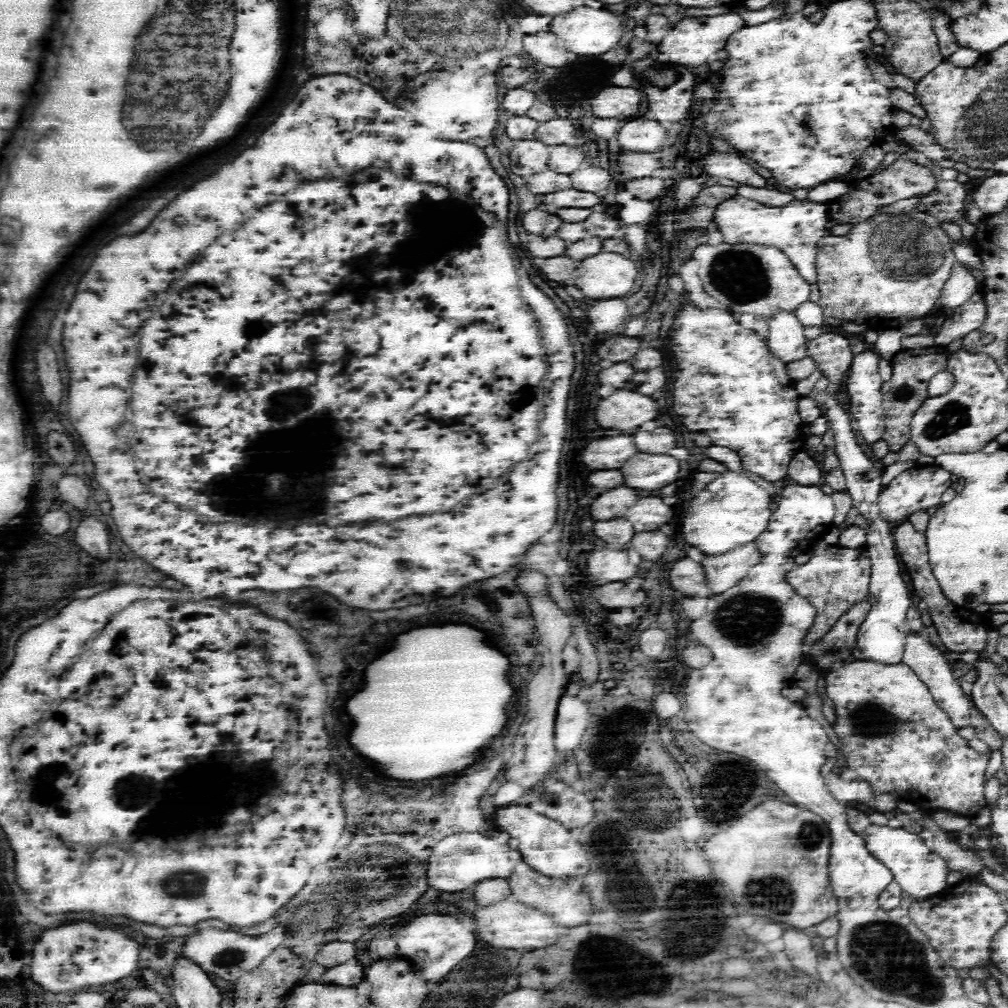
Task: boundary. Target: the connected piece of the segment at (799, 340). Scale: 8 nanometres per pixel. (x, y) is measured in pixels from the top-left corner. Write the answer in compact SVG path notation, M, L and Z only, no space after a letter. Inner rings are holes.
M778 312L768 320L766 346L770 348L770 354L784 364L808 358L806 342L804 328L798 324L794 312Z

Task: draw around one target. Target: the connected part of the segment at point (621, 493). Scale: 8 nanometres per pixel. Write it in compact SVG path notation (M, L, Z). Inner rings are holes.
M618 486L614 490L608 490L604 494L600 494L594 502L592 502L592 516L596 520L610 520L610 518L620 518L624 516L624 512L628 508L634 506L634 502L638 500L636 492L626 488L626 486Z

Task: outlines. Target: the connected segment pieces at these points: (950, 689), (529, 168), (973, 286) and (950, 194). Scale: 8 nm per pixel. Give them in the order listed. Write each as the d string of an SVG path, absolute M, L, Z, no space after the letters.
M910 632L908 638L906 638L906 648L904 648L904 652L902 652L902 664L910 666L910 668L916 672L916 676L928 686L934 702L950 716L952 724L954 724L958 730L960 730L960 728L968 728L968 726L976 728L978 740L984 742L984 746L988 748L990 756L998 758L998 754L1002 752L1002 746L1004 746L1004 744L1000 742L996 730L986 722L986 718L982 716L982 712L976 712L976 708L972 706L972 702L970 702L970 700L966 698L966 694L960 690L958 680L952 676L952 666L948 664L948 660L942 656L942 652L940 652L934 644L928 644L926 640L922 640L922 636L918 636L918 632Z
M522 140L516 146L510 146L512 172L518 176L534 176L548 166L548 146L540 140Z
M954 262L950 270L950 280L946 282L942 296L938 300L938 306L946 312L954 312L962 304L966 304L974 294L980 292L980 284L970 274L970 266Z
M940 180L934 190L930 190L922 204L918 206L922 212L934 216L938 222L952 222L962 230L962 236L970 238L974 232L974 224L966 220L966 190L964 184L956 180Z

